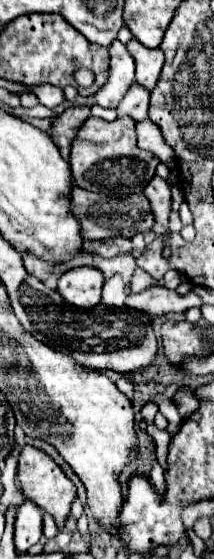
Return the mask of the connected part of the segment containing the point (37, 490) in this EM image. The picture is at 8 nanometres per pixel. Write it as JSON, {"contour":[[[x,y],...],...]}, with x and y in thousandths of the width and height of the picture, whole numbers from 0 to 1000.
{"contour":[[[121,796],[84,821],[84,860],[121,893],[168,896],[168,903],[234,918],[262,928],[262,939],[290,946],[308,925],[327,921],[327,903],[355,893],[355,868],[299,850],[299,843],[252,828],[252,821],[224,810]]]}

